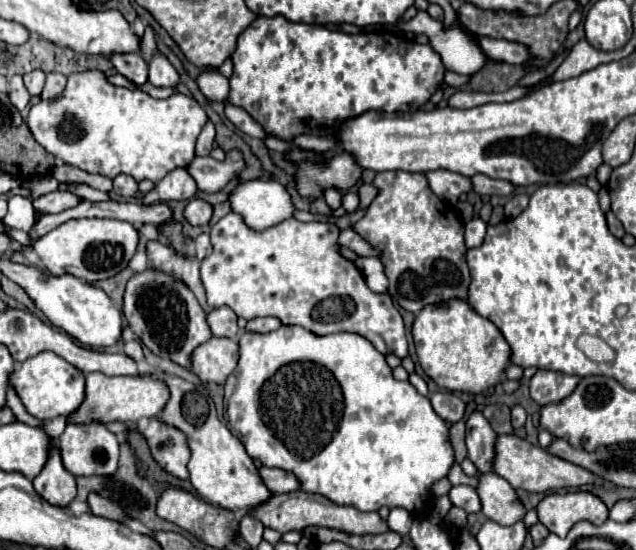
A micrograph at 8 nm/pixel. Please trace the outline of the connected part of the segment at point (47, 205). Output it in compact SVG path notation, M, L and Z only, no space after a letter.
M52 191L52 193L46 193L38 199L34 199L34 209L42 211L42 213L62 213L74 205L78 205L82 199L74 193L68 193L68 191Z

